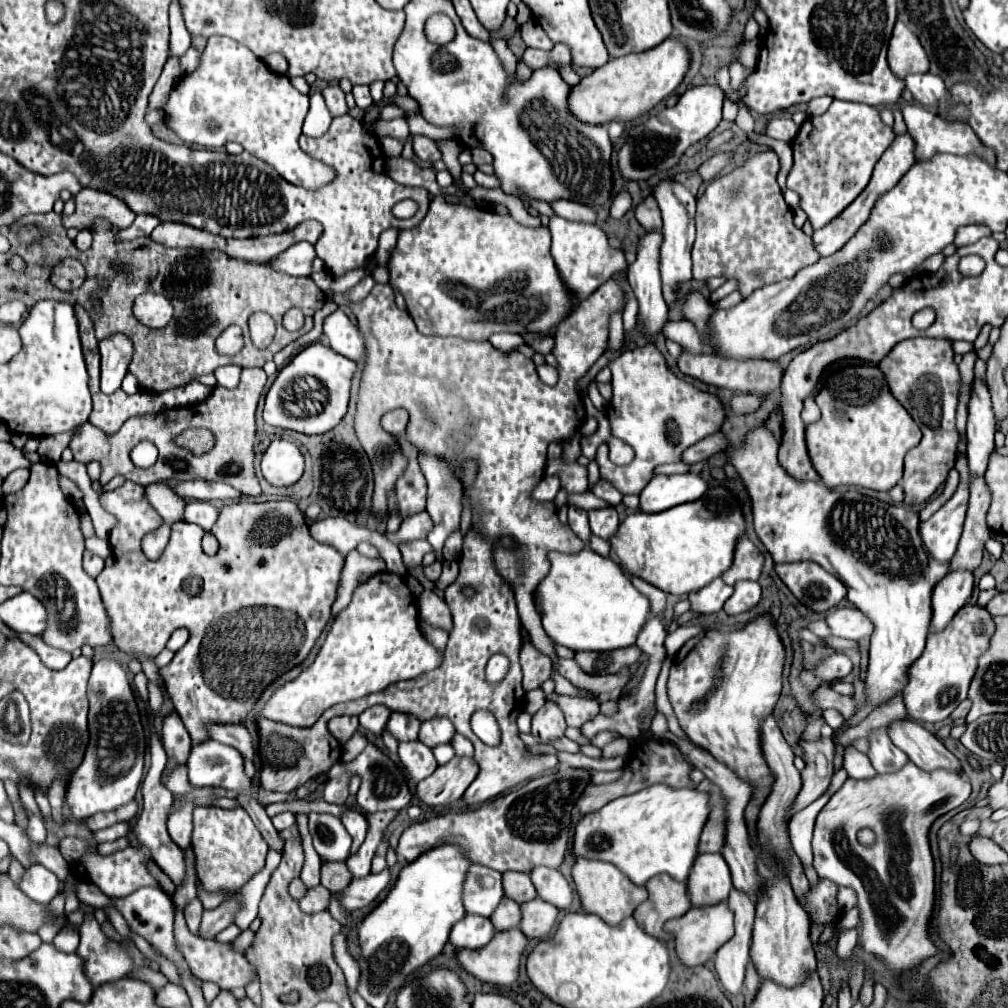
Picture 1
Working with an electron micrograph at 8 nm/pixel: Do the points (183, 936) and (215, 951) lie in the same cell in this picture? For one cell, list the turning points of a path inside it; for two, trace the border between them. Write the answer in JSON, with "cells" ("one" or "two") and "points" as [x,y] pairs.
{"cells":"one","points":[[200,951],[209,957]]}

